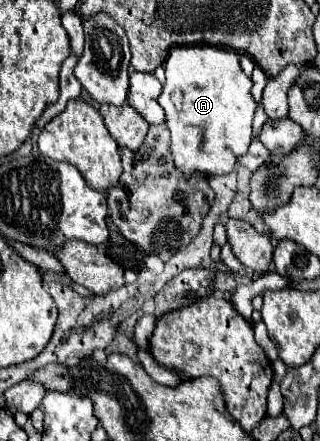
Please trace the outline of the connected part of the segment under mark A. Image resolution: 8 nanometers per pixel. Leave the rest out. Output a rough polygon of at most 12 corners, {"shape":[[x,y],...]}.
{"shape":[[173,46],[159,96],[175,166],[229,174],[257,102],[239,54]]}

